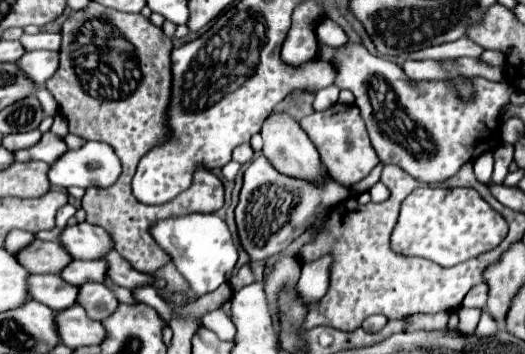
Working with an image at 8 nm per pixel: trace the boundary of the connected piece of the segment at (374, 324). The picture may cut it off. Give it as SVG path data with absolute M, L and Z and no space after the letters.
M378 315L378 317L368 317L368 319L362 323L362 329L368 331L368 333L376 333L376 331L380 331L386 323L388 323L388 319L382 317L382 315Z

